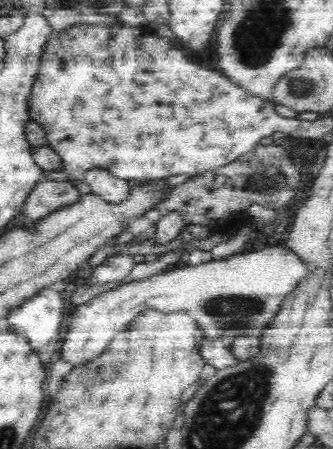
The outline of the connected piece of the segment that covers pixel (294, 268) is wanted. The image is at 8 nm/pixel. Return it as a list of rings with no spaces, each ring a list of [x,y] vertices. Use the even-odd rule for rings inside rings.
[[[278,244],[261,250],[238,252],[230,257],[212,259],[198,266],[182,265],[169,268],[158,276],[132,280],[123,286],[104,292],[87,304],[76,306],[68,336],[62,346],[62,358],[80,369],[93,359],[100,357],[116,334],[128,328],[133,318],[144,310],[153,308],[167,312],[189,312],[199,324],[206,340],[226,336],[233,340],[238,334],[254,334],[259,337],[290,291],[311,274],[311,268],[303,264],[291,250],[284,250]]]

